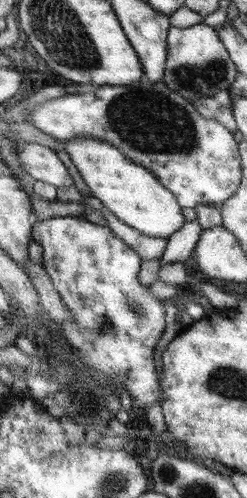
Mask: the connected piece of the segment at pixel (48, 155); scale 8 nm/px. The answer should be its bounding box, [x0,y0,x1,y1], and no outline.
[18,144,72,188]

